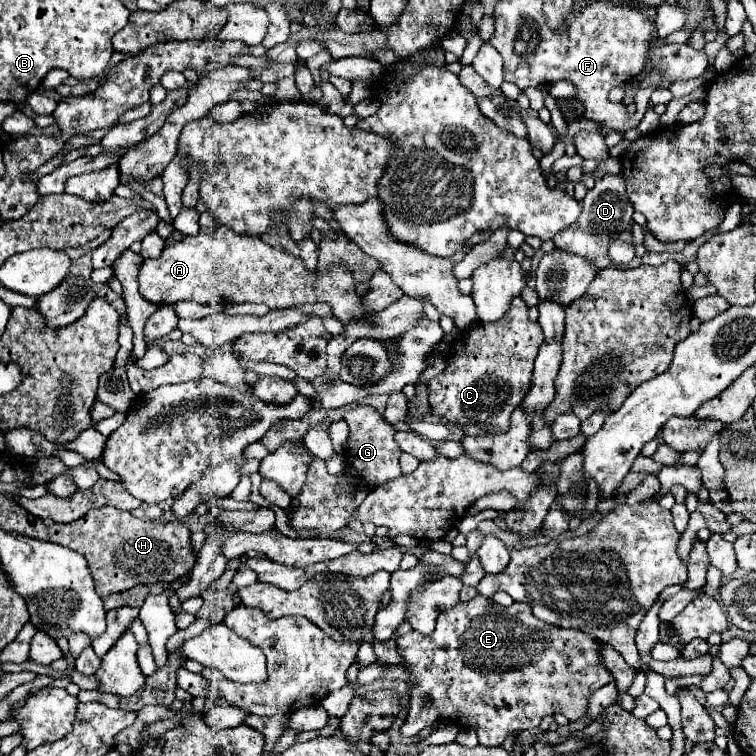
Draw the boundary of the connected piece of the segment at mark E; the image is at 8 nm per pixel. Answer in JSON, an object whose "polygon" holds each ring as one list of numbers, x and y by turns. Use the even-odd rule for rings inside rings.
{"polygon":[[473,597,471,601,467,603,459,603,459,607,451,607,449,611,443,611,437,619,437,627,431,635,421,635,417,631,411,631,403,637,397,639,397,645,399,645,399,651,403,653,405,657,405,671,409,671,411,675,415,675,415,683,411,685,411,707,409,707,409,715,401,727,401,733,403,735,417,735,421,729,433,725,439,717,441,719,447,719,447,721,453,721,457,723,459,727,465,727,465,729,475,729,477,731,477,737,479,737,479,743,485,745,485,747,499,747,503,743,503,739,511,733,511,731,519,731,519,729,535,729,539,727,541,719,545,715,555,715,557,711,561,715,565,715,569,721,577,721,581,719,585,713,587,713,587,703,589,703,589,695,595,693,599,687,605,687,607,683,613,681,613,675,611,671,603,665,603,657,601,657,601,643,597,639,591,639,589,635,577,631,577,629,563,629,563,627,553,627,541,619,537,619,533,613,531,613,531,607,529,603,513,603,511,607,501,607,497,605,495,601,487,599,487,597],[425,695,431,697,431,701,425,699]]}

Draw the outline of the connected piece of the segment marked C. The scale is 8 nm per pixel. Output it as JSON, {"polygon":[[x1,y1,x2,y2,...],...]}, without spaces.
{"polygon":[[515,297,503,319,495,323,477,323,451,345,445,371,429,381,431,413,445,417,473,437,505,433,511,413,529,391,533,361,541,343,543,331,539,323,527,319,525,301]]}

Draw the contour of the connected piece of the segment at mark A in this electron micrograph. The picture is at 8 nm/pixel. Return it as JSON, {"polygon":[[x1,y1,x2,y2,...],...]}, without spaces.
{"polygon":[[217,225,215,229,201,229,201,233,195,237,183,237,181,241,165,247,161,257,143,261,139,271,139,293,155,305,165,305,165,303,173,305,177,301,219,303,219,305,265,303,269,309,283,309,305,303,327,303,333,309,333,315,343,325,351,321,369,319,373,315,373,311,365,311,361,297,355,293,353,275,343,265,333,267,329,273,309,273,303,265,303,259,293,257,281,249,275,249,263,243,259,237,249,237,249,235,243,237,221,225]]}

